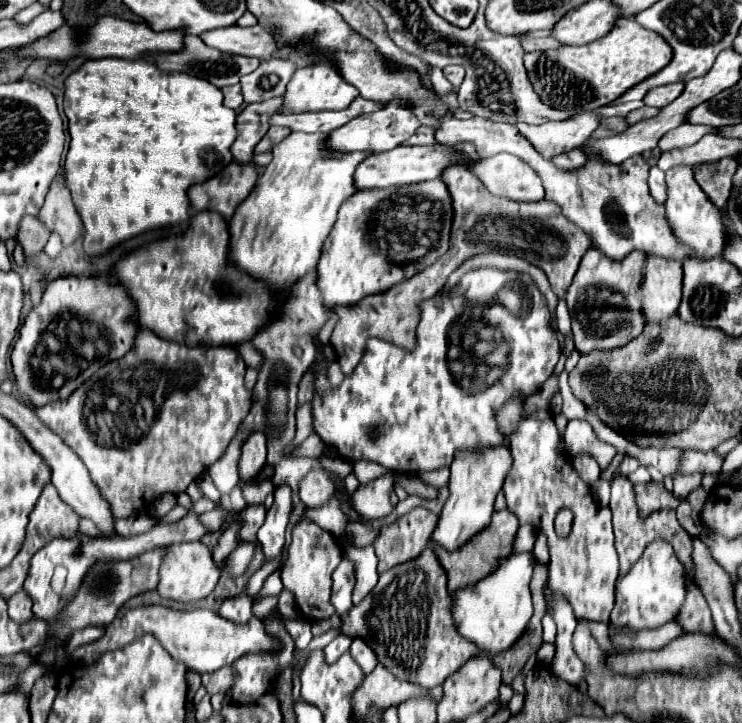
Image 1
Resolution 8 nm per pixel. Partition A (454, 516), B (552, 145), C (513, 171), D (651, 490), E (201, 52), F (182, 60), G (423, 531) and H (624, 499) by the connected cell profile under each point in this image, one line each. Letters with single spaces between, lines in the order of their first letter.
A
B
C
D
E F
G
H

